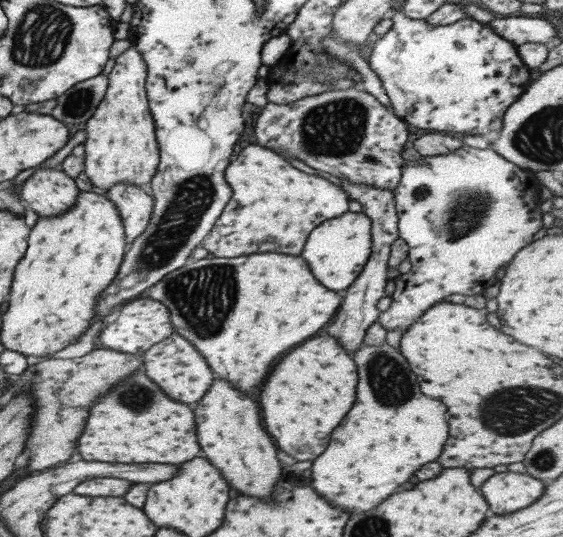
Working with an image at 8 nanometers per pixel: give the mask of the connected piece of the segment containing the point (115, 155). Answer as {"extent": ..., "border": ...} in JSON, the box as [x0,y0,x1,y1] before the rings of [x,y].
{"extent":[81,46,159,191],"border":[[[133,46],[118,54],[114,61],[112,69],[107,74],[108,87],[104,92],[104,98],[85,122],[85,140],[81,144],[84,148],[83,172],[96,190],[108,191],[112,184],[132,184],[148,191],[150,180],[158,166],[159,151],[145,92],[146,64]]]}

